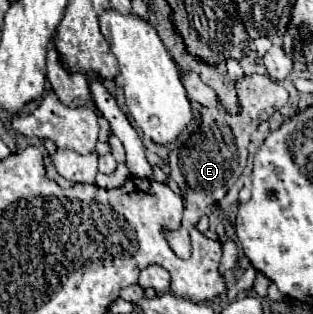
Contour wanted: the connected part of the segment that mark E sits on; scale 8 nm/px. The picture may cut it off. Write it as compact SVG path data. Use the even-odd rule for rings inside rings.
M259 74L245 76L241 82L235 84L235 88L237 88L239 104L243 108L241 114L237 116L227 114L221 102L215 108L201 110L199 130L193 132L191 138L181 148L175 148L169 154L169 168L171 168L169 178L179 184L183 206L185 206L183 230L169 234L169 246L179 258L191 256L189 230L195 228L203 210L223 200L227 190L241 176L247 162L247 144L251 132L255 132L263 120L267 120L275 110L279 110L287 102L287 90L279 82L273 82L269 76L259 76Z

